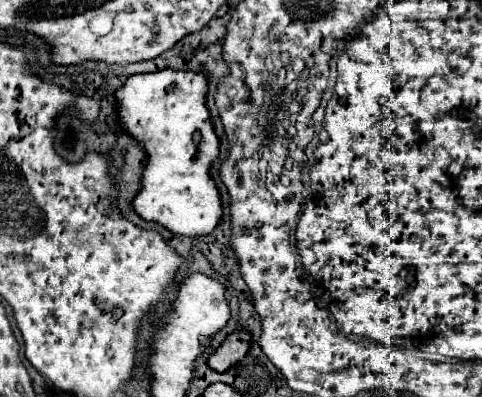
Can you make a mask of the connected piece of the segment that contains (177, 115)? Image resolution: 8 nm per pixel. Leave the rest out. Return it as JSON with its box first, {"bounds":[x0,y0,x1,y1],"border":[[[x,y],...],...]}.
{"bounds":[115,69,223,237],"border":[[[163,69],[131,75],[125,87],[115,93],[121,125],[143,143],[149,155],[143,171],[143,185],[133,207],[143,219],[157,221],[169,231],[185,237],[205,237],[209,231],[215,231],[223,219],[221,193],[209,173],[219,157],[221,143],[205,103],[207,91],[207,75]]]}

